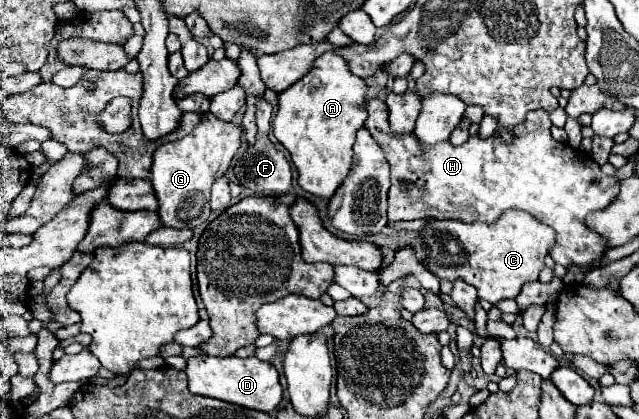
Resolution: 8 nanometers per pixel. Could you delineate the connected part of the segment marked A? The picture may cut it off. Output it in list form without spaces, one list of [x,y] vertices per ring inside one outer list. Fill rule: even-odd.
[[[328,52],[316,60],[308,76],[292,84],[292,88],[284,90],[278,98],[278,114],[272,120],[272,132],[290,152],[298,170],[300,188],[322,200],[330,200],[352,166],[356,132],[366,120],[366,82],[352,76],[340,56]]]

